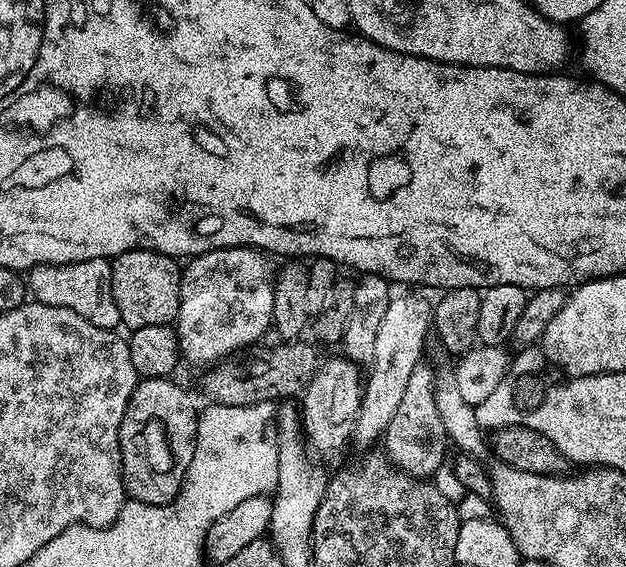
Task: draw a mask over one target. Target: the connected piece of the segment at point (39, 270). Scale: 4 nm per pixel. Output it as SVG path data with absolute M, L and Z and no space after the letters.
M92 258L75 264L37 264L28 273L28 292L37 303L60 306L80 314L92 326L111 330L122 324L120 310L116 310L116 298L112 294L111 261Z

